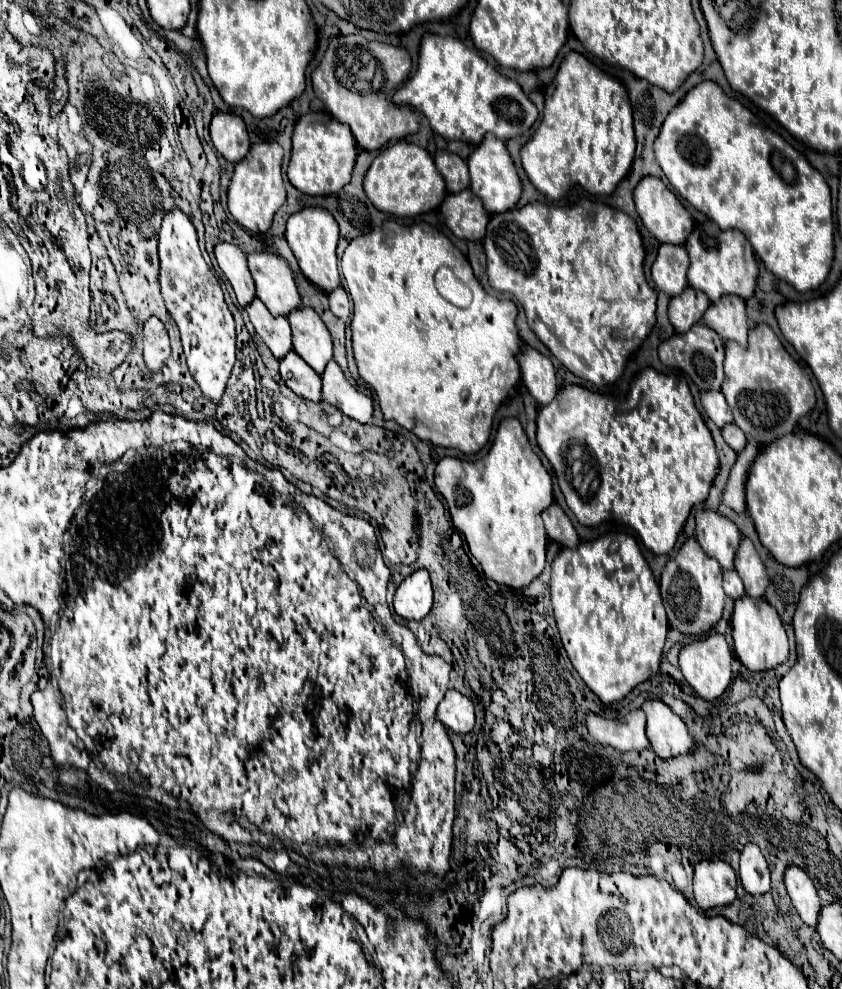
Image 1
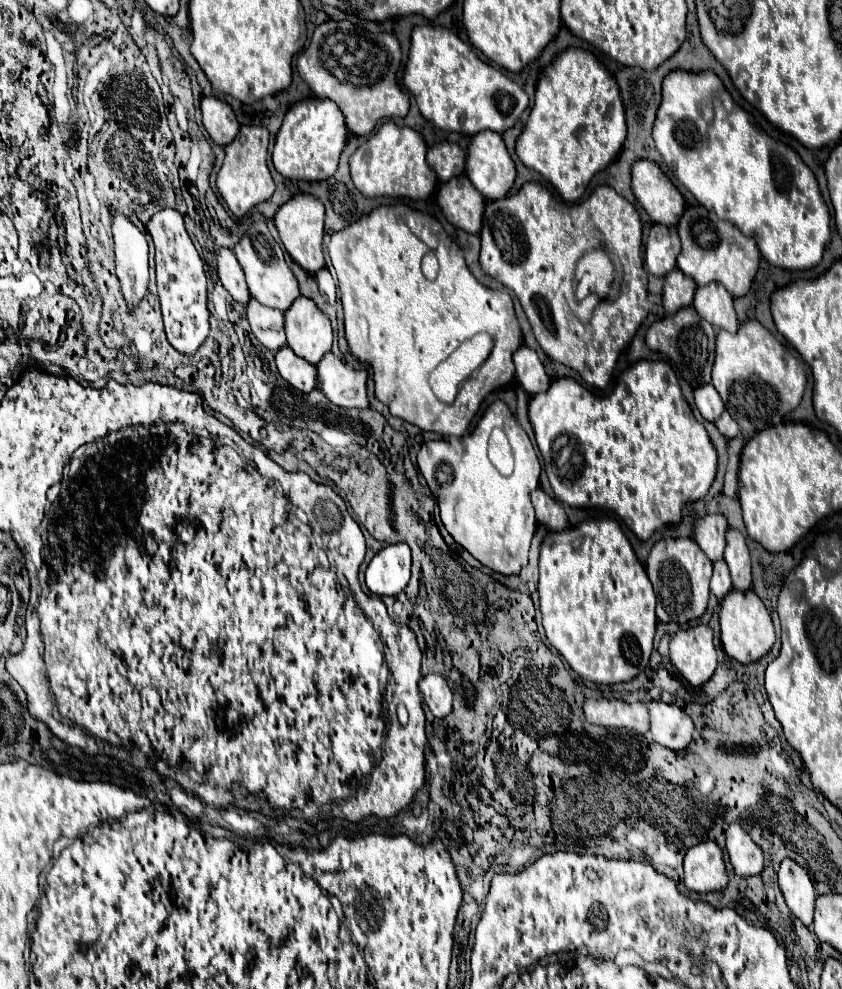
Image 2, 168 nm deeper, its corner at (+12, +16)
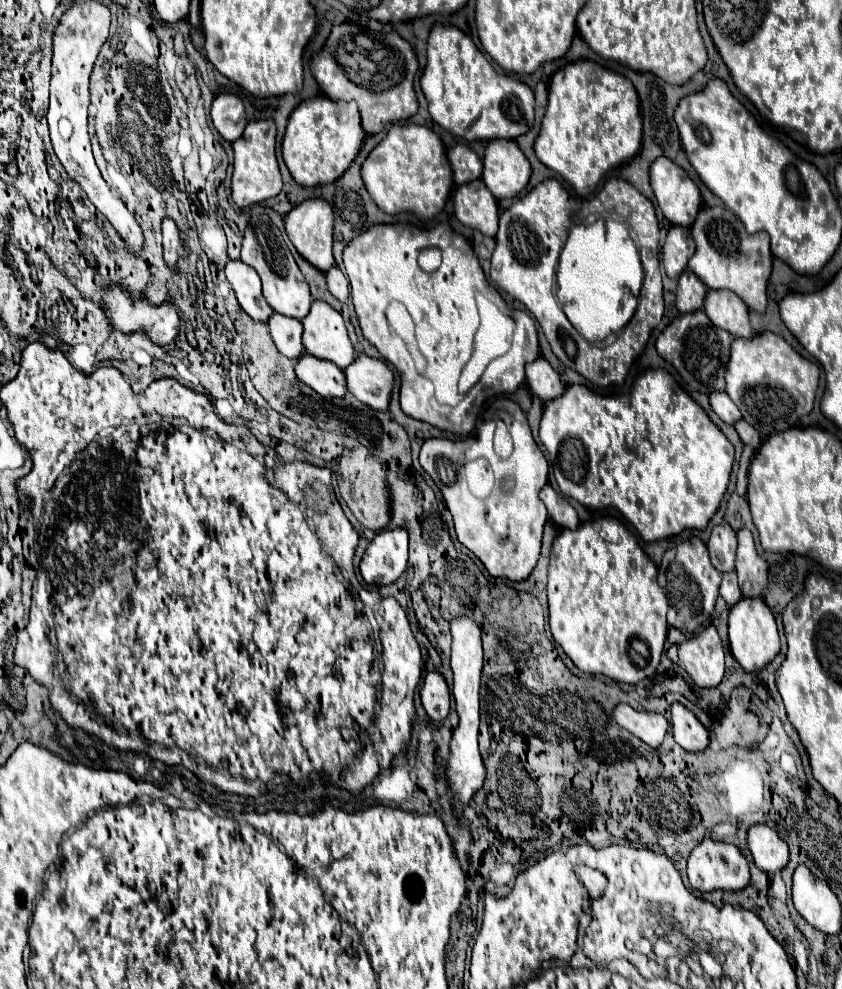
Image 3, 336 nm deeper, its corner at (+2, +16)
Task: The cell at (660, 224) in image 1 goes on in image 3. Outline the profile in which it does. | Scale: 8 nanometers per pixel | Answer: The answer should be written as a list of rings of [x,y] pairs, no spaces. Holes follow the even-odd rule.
[[[658,158],[650,166],[650,186],[664,216],[678,226],[692,226],[702,208],[700,190],[672,160]]]

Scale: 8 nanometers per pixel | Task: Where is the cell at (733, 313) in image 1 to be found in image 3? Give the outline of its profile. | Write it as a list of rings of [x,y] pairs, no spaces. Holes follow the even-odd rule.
[[[708,290],[704,312],[718,328],[724,328],[732,336],[754,336],[748,318],[748,306],[732,290]]]

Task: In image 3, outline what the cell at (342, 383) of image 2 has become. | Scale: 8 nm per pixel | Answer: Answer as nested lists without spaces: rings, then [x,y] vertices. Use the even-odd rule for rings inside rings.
[[[360,354],[346,370],[346,388],[362,404],[372,406],[374,410],[388,410],[394,374],[384,360],[370,358]]]

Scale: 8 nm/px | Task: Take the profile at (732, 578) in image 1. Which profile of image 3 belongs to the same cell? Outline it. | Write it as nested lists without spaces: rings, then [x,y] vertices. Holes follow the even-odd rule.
[[[736,572],[722,574],[720,596],[726,600],[728,606],[734,606],[742,598],[742,592],[740,592],[740,586],[738,586],[738,580],[736,580]]]

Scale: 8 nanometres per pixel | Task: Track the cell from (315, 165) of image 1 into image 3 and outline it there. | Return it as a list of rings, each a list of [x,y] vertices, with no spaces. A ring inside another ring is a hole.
[[[314,96],[296,106],[290,114],[282,140],[284,162],[300,186],[330,184],[338,180],[356,158],[364,136],[366,134],[360,126],[360,114],[354,102],[334,102],[328,96]]]

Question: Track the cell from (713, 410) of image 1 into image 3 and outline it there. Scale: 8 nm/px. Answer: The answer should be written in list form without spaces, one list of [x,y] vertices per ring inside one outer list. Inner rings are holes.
[[[712,392],[710,394],[710,406],[726,424],[734,424],[742,416],[738,406],[730,400],[730,396],[726,392]]]

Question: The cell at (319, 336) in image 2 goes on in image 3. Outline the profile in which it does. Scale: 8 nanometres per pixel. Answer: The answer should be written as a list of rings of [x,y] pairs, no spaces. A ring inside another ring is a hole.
[[[314,300],[304,324],[304,350],[316,358],[326,358],[338,368],[346,368],[354,362],[356,352],[348,338],[344,318],[330,304]]]

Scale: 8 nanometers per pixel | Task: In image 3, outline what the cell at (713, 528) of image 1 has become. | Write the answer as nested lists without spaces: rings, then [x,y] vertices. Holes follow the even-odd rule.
[[[718,524],[712,530],[712,536],[708,540],[710,560],[718,572],[734,570],[734,556],[736,556],[736,532],[730,528],[730,524]]]

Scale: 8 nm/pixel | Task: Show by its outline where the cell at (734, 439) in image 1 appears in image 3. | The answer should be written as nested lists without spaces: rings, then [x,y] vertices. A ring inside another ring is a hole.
[[[738,420],[738,422],[734,424],[734,428],[736,428],[736,432],[738,432],[738,436],[740,436],[740,440],[742,440],[744,444],[752,446],[754,450],[760,446],[760,436],[758,436],[758,432],[756,432],[746,420]]]

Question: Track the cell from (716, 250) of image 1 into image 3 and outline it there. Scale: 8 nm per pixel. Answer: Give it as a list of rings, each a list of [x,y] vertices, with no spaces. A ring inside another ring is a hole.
[[[722,206],[702,208],[692,224],[692,238],[696,252],[688,262],[688,268],[710,288],[710,290],[732,290],[736,296],[756,312],[766,310],[766,288],[772,272],[772,254],[766,232],[748,234],[744,224]]]

